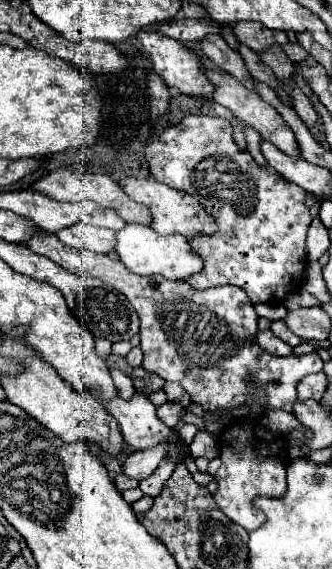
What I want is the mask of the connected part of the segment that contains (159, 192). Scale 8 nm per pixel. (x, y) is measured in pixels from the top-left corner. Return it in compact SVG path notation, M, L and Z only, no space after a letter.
M128 177L122 183L122 189L138 203L144 203L150 209L152 221L150 227L160 233L160 235L170 235L170 233L180 233L180 235L198 235L198 233L212 233L216 229L216 223L212 223L212 217L208 213L204 213L202 205L198 205L198 201L184 193L184 191L176 191L164 183L158 183L156 179L136 179L136 177Z

